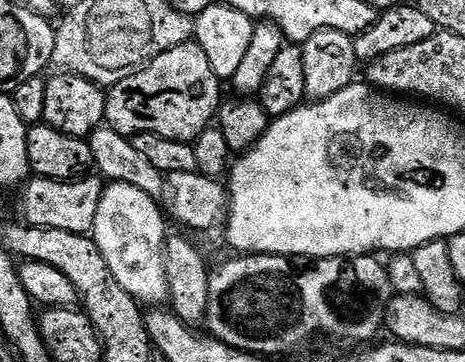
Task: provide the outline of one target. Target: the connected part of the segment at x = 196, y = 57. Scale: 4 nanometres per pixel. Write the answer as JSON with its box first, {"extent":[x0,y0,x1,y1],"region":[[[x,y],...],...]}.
{"extent":[104,42,222,142],"region":[[[195,42],[179,44],[174,46],[174,50],[166,50],[166,54],[158,54],[158,58],[154,58],[138,74],[107,89],[108,101],[104,118],[107,127],[129,138],[140,132],[149,132],[162,138],[192,142],[217,119],[222,107],[220,88],[222,81],[216,77],[209,60],[206,59],[206,50],[202,50],[202,46]]]}

